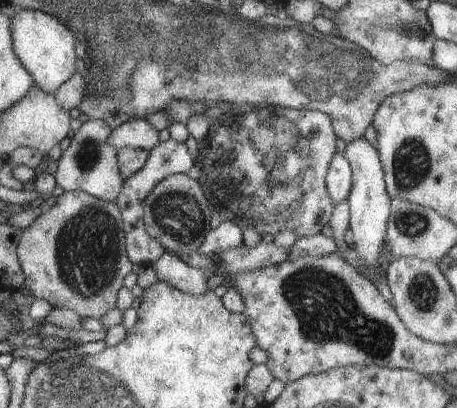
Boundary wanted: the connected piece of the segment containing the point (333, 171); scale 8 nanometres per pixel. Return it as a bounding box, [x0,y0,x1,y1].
[326,153,353,206]

